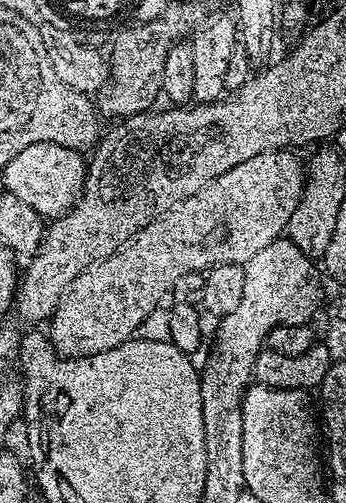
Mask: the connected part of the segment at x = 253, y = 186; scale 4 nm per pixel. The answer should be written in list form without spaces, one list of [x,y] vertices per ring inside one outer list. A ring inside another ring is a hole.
[[[292,150],[264,152],[250,158],[250,162],[234,166],[234,170],[226,170],[226,174],[214,178],[206,187],[198,190],[198,194],[174,205],[166,215],[147,224],[128,241],[123,250],[113,254],[109,260],[100,260],[78,274],[47,321],[46,335],[52,347],[64,358],[93,356],[114,350],[114,346],[133,339],[138,326],[142,326],[142,318],[161,307],[163,300],[160,299],[171,293],[174,281],[181,274],[204,272],[219,264],[245,265],[250,258],[254,258],[254,254],[258,254],[258,250],[281,239],[304,189],[306,168],[296,156],[299,155]]]

